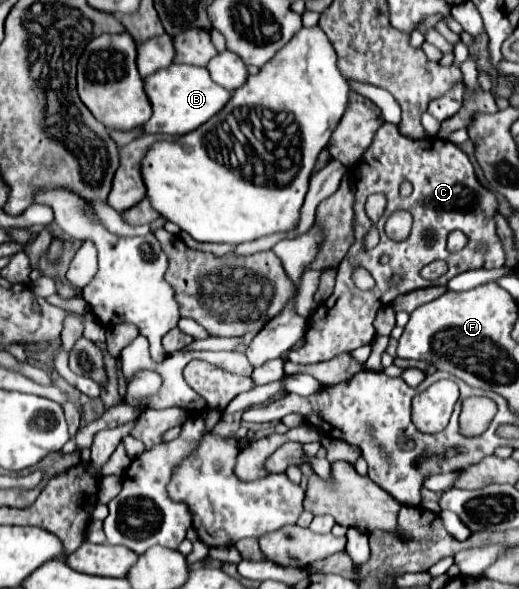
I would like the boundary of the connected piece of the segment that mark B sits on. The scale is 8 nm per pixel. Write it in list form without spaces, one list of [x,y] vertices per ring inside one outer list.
[[[171,64],[167,66],[167,70],[157,70],[155,74],[151,74],[151,78],[143,80],[147,98],[153,106],[153,116],[143,124],[143,130],[147,130],[147,134],[187,134],[205,124],[211,116],[215,116],[231,98],[231,92],[215,84],[209,72],[199,66]]]

